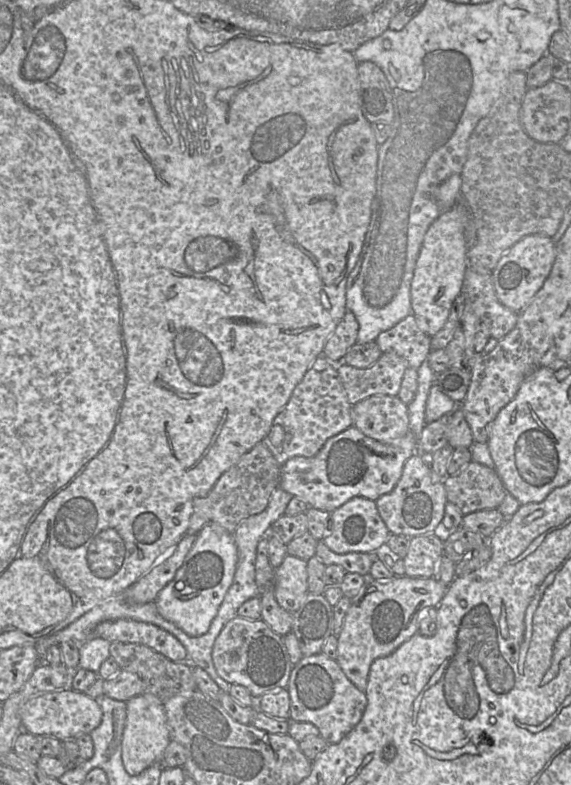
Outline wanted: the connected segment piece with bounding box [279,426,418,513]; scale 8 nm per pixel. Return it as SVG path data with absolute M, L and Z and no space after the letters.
M352 426L329 438L315 456L294 457L287 460L281 466L279 488L306 502L311 508L329 513L355 497L376 501L395 488L402 476L405 462L416 454L417 442L418 438L409 431L402 438L389 443L381 443Z

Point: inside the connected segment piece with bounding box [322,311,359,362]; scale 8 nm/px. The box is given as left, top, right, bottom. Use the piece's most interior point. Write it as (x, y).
(344, 335)

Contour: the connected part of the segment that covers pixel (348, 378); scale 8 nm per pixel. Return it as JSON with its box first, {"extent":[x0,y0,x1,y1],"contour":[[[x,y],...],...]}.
{"extent":[338,352,408,405],"contour":[[[393,352],[382,353],[380,358],[365,369],[355,368],[344,363],[338,364],[338,375],[347,394],[350,404],[354,405],[375,395],[397,396],[408,362]]]}

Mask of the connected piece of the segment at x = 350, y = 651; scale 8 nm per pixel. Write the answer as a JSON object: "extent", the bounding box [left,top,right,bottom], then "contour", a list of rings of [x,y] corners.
{"extent":[336,576,447,691],"contour":[[[397,576],[388,580],[368,579],[357,595],[350,598],[351,606],[347,611],[342,628],[337,636],[336,661],[347,678],[361,691],[365,691],[371,664],[374,660],[393,653],[404,642],[417,634],[420,623],[441,602],[447,587],[436,578],[413,578]]]}

